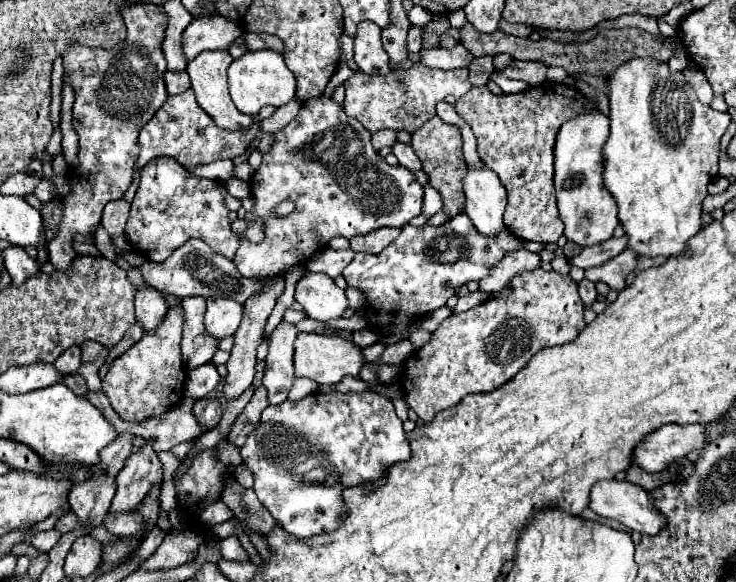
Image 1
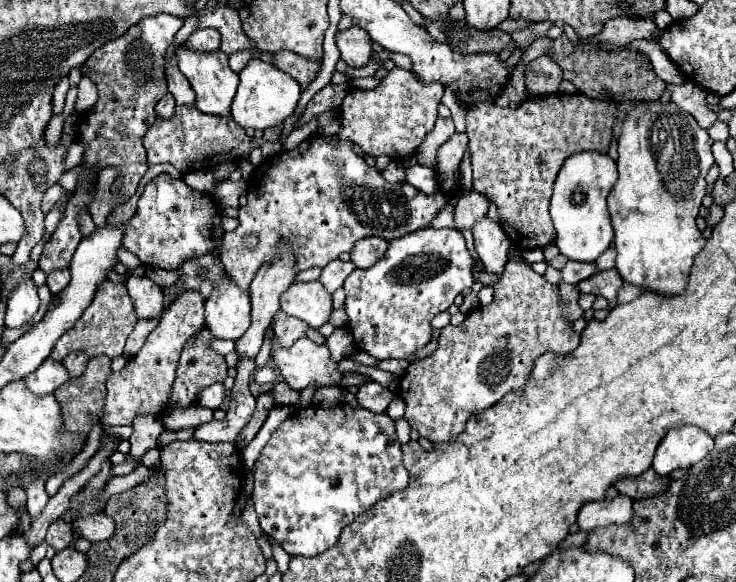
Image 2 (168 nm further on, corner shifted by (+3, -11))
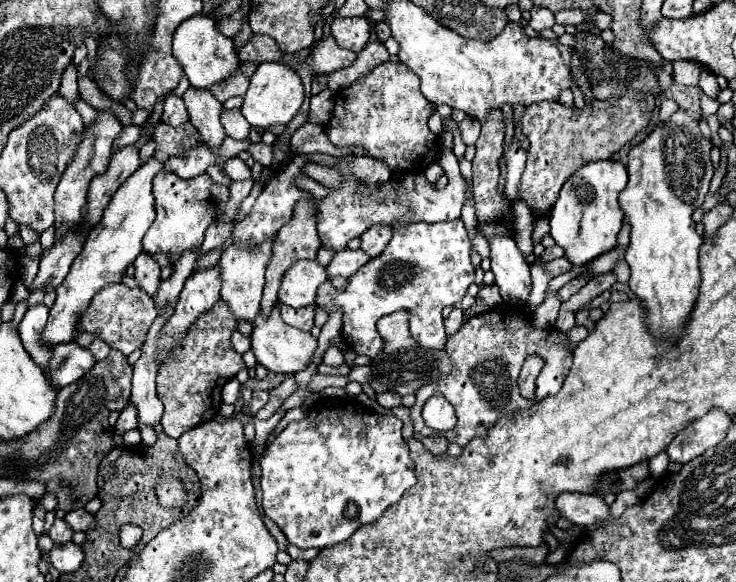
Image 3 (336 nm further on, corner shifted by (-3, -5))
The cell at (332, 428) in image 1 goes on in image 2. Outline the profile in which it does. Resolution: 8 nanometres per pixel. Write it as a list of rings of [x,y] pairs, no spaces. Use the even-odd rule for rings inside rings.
[[[352,405],[304,407],[290,415],[270,437],[254,463],[254,505],[266,535],[274,537],[290,555],[314,557],[336,545],[340,531],[354,523],[378,499],[408,485],[394,421],[386,413],[370,413]]]

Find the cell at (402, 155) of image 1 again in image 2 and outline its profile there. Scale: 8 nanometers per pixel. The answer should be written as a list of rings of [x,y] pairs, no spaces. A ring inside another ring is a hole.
[[[414,165],[414,167],[406,167],[406,183],[410,183],[412,187],[416,187],[418,191],[432,195],[438,189],[436,183],[436,175],[430,167],[422,167],[422,165]]]

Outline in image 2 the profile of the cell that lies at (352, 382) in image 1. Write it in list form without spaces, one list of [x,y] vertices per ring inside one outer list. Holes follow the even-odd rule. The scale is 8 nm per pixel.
[[[368,381],[358,389],[356,395],[360,407],[372,411],[372,413],[386,413],[390,401],[394,399],[394,393],[382,385],[378,385],[376,381]]]

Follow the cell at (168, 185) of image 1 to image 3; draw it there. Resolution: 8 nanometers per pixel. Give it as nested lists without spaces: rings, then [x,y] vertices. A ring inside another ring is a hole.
[[[160,171],[154,181],[154,197],[156,197],[156,219],[148,233],[144,235],[144,251],[148,253],[166,253],[172,263],[178,261],[178,257],[184,251],[198,249],[204,241],[204,231],[208,225],[216,219],[216,205],[210,197],[210,185],[212,179],[208,173],[202,173],[200,177],[192,179],[180,179],[168,171]]]

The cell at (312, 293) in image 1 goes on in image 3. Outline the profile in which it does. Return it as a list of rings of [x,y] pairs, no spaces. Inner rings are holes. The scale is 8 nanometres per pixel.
[[[298,261],[282,277],[278,301],[294,309],[314,305],[316,291],[326,279],[326,269],[318,261]]]

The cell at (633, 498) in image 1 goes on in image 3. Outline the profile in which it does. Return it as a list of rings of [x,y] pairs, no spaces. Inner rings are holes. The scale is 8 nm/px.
[[[560,493],[556,497],[556,509],[564,519],[580,527],[590,527],[610,515],[604,499],[594,493]]]

